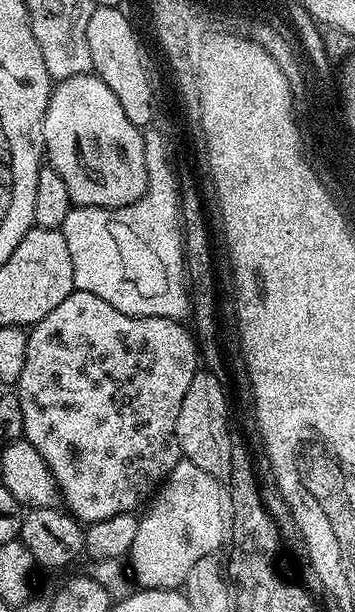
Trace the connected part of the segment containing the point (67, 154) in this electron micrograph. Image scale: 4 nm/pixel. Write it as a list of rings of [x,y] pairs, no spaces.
[[[91,72],[67,77],[52,87],[43,119],[46,163],[65,181],[72,205],[81,208],[124,208],[137,202],[147,189],[147,149],[144,133],[125,118],[113,90]]]

